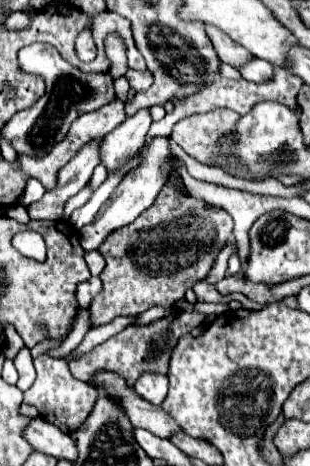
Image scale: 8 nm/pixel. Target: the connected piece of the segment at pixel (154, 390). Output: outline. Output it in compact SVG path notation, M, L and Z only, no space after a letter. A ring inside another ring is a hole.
M143 372L143 376L139 376L139 380L135 382L135 392L151 404L161 404L167 396L167 384L167 376Z

